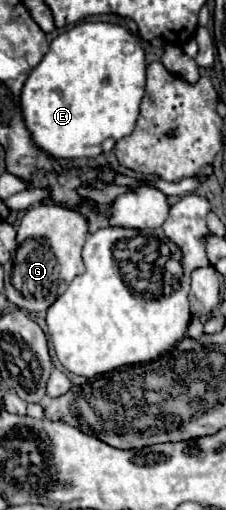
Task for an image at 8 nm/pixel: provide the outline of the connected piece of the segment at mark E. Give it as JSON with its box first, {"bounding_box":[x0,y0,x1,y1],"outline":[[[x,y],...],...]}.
{"bounding_box":[21,22,145,158],"outline":[[[83,22],[61,32],[51,42],[43,60],[31,70],[21,90],[21,114],[41,152],[53,158],[95,158],[133,132],[143,94],[145,52],[135,36],[119,24]]]}

